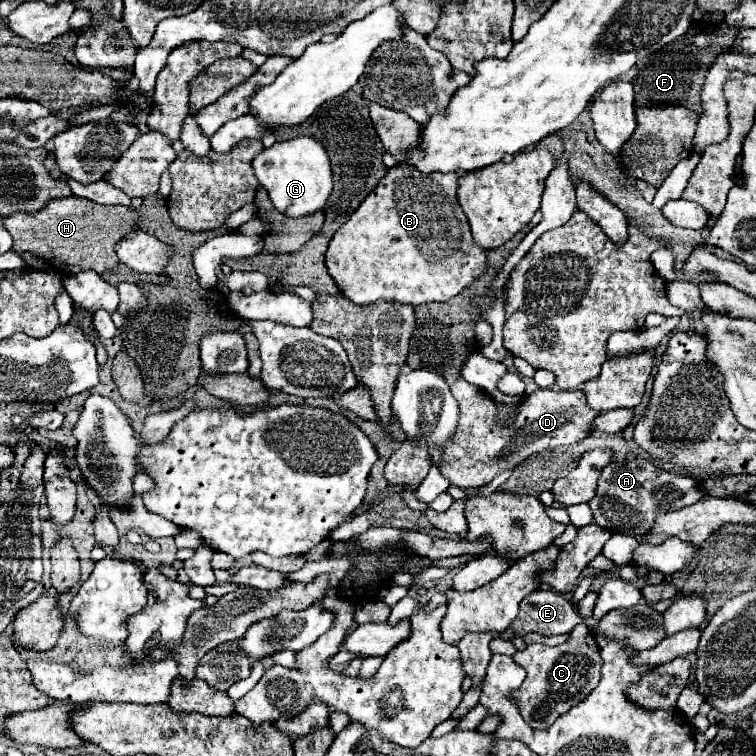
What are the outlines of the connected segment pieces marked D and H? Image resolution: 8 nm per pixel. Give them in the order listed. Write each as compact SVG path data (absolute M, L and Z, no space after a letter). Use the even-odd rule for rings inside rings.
M458 378L450 386L450 390L452 390L452 396L456 398L456 402L458 402L458 408L460 408L458 430L454 432L454 438L450 438L450 442L446 442L446 446L442 446L442 450L438 450L438 446L428 446L428 452L430 452L432 464L438 466L438 470L450 480L450 484L460 486L460 488L486 486L498 472L502 472L506 468L516 468L522 460L526 460L534 452L540 452L540 450L546 450L546 448L556 448L556 446L574 444L574 442L580 442L580 440L588 438L592 434L594 418L598 418L598 414L602 414L602 412L596 412L596 410L592 410L588 406L586 394L582 390L570 390L570 392L550 390L548 392L548 390L538 388L534 394L524 398L524 406L520 406L516 422L512 426L502 428L494 420L494 414L496 414L494 400L488 394L484 394L484 390L480 390L474 384L468 384L464 378Z
M78 196L52 200L34 214L10 214L10 218L4 218L4 226L14 238L12 250L16 254L38 254L64 276L82 270L94 270L102 274L104 270L114 268L120 262L114 252L114 246L126 234L134 232L136 224L138 212L132 208L94 204Z

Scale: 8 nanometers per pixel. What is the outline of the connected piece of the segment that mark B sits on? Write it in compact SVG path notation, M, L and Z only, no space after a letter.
M398 164L378 182L366 196L350 220L338 228L326 252L326 266L336 280L340 292L356 304L372 304L376 300L396 300L418 306L424 302L446 302L468 288L488 268L486 252L472 240L466 214L458 198L458 174L434 172L424 174L408 164Z

